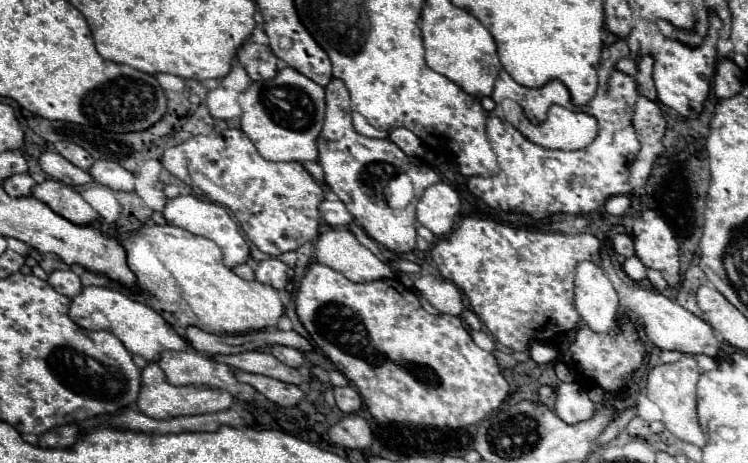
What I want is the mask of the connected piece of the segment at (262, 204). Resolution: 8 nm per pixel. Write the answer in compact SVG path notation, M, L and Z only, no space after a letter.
M238 128L192 136L190 140L168 148L162 156L162 166L190 188L200 190L208 200L230 208L248 240L268 256L296 250L318 236L318 204L322 202L320 184L300 162L264 160L254 148L254 142Z

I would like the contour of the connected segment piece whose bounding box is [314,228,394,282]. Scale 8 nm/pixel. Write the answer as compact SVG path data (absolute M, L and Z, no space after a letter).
M330 228L322 232L316 242L316 260L326 264L352 282L372 282L380 278L392 278L394 270L382 262L366 246L362 246L346 228Z

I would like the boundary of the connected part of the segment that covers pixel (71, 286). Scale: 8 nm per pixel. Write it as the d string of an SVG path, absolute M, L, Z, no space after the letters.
M54 270L50 276L48 276L48 284L58 290L60 294L64 296L76 296L80 290L82 290L82 282L80 282L80 276L74 272L74 270Z

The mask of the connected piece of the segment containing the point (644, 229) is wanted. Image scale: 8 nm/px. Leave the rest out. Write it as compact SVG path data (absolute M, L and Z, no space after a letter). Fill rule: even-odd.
M644 210L632 230L636 256L644 266L658 270L668 286L680 284L680 244L668 224L654 212Z

